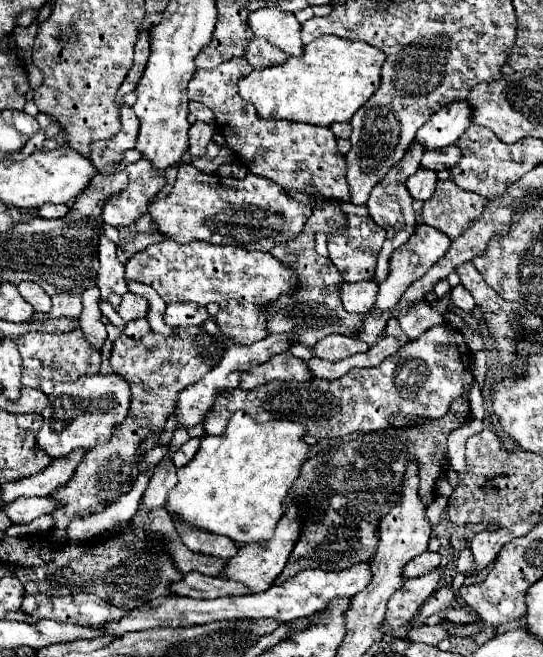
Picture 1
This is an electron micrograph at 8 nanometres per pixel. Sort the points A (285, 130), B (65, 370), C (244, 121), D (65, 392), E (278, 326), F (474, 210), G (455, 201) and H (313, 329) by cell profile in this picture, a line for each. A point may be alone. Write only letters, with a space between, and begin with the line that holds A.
A C
B
D
E H
F G

